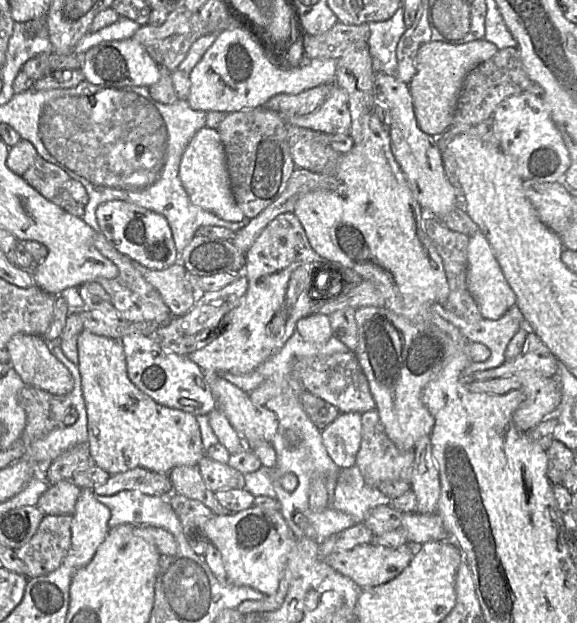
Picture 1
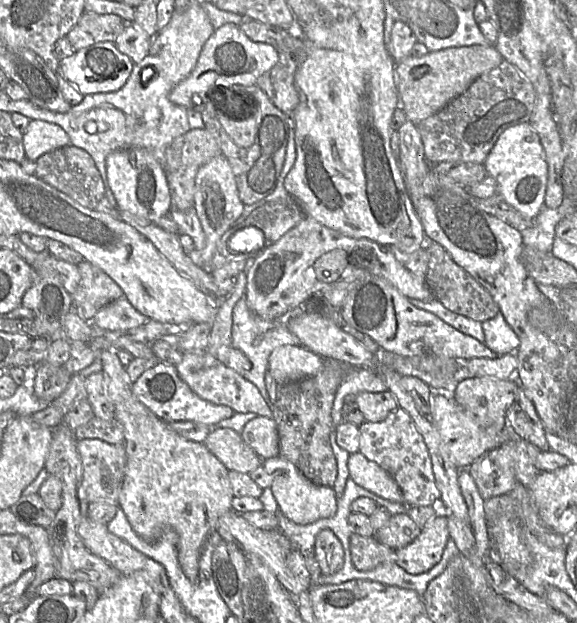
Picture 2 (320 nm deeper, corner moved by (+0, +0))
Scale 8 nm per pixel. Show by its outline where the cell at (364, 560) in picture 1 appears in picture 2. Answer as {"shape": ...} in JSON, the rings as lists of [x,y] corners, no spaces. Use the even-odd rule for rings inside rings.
{"shape":[[[440,501],[438,515],[425,524],[418,537],[407,546],[395,550],[395,563],[412,575],[423,574],[432,569],[441,560],[450,539],[448,515],[451,514]]]}

